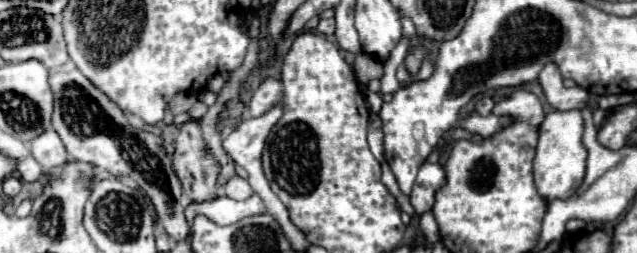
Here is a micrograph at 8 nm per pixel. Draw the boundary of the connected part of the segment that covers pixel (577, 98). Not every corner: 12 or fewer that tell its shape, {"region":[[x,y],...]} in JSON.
{"region":[[551,63],[539,83],[549,105],[557,111],[583,109],[587,91],[567,89]]}

